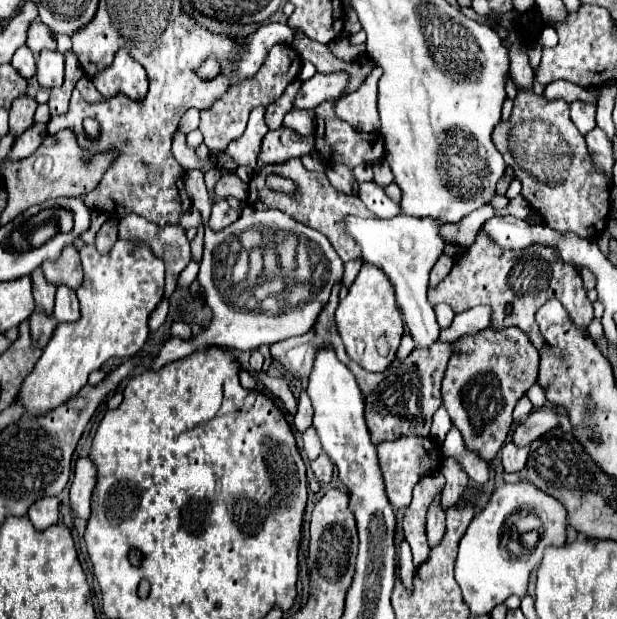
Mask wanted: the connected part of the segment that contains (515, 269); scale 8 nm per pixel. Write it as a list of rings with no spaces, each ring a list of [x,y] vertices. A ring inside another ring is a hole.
[[[480,235],[460,257],[456,257],[456,263],[448,273],[448,277],[440,281],[438,287],[428,291],[428,299],[432,305],[438,303],[450,305],[454,313],[462,313],[478,305],[488,305],[492,307],[492,323],[490,323],[492,329],[500,331],[510,325],[520,327],[538,351],[548,349],[550,345],[542,345],[542,335],[538,333],[534,313],[548,299],[558,299],[566,307],[570,321],[582,331],[594,319],[594,309],[582,287],[580,271],[564,263],[554,249],[534,245],[534,247],[526,247],[524,251],[506,251]],[[508,303],[514,305],[512,315],[506,315],[504,311]]]

